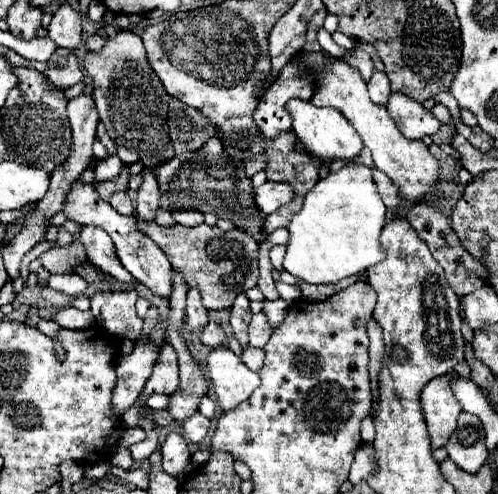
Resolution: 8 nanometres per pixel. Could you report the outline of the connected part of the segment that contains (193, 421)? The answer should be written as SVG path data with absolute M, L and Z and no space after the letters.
M195 412L191 418L181 422L181 428L183 428L183 434L189 442L199 444L209 430L209 418L205 418L201 412Z

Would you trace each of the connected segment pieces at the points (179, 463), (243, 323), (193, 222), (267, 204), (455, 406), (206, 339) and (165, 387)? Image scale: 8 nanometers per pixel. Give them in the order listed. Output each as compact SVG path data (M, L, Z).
M169 432L167 440L161 444L163 454L163 470L171 476L183 476L185 468L193 464L187 440L179 432Z
M239 294L233 308L231 308L231 318L229 318L229 324L231 324L231 330L233 330L233 336L239 340L241 346L249 346L249 340L247 340L247 326L251 322L251 316L253 312L249 310L249 300L245 294Z
M175 212L173 218L179 222L179 224L185 224L185 226L197 226L197 224L203 224L203 214L199 212Z
M265 182L263 186L255 188L255 202L263 214L273 214L291 198L295 196L295 190L287 186L287 182Z
M445 376L433 378L425 384L421 392L421 408L425 416L425 424L431 436L431 448L443 448L457 426L457 418L461 412L459 402L451 394L449 382Z
M209 322L201 332L201 342L207 346L213 346L213 348L219 348L223 344L223 338L225 338L225 332L215 322Z
M163 342L159 362L155 364L155 370L153 370L149 382L146 382L142 396L148 398L154 393L172 394L179 389L179 382L179 364L175 348L169 342Z

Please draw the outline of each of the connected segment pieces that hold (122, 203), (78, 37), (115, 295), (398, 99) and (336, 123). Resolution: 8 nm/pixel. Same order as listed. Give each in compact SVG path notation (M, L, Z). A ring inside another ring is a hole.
M115 192L109 200L109 204L123 216L131 216L133 214L133 204L131 204L131 198L127 192Z
M63 4L49 24L49 38L59 46L67 50L75 50L83 44L83 30L81 30L81 16L69 6Z
M97 292L91 296L91 312L103 330L117 338L137 340L143 320L135 312L137 292Z
M391 92L391 98L387 100L387 110L399 130L411 140L421 140L423 136L431 136L439 130L439 120L405 94Z
M301 98L289 100L285 108L293 118L293 132L305 144L305 150L311 152L313 156L333 158L333 160L353 160L361 152L363 142L359 134L355 134L355 128L347 122L347 118L343 118L343 114L339 114L339 110L319 108L313 106L309 100L301 100Z

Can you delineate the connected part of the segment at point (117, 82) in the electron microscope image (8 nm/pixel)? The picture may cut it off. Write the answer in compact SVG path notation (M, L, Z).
M117 32L99 52L89 52L83 68L95 82L95 106L107 128L109 138L117 148L123 164L141 162L145 168L155 168L175 156L175 148L167 128L167 92L163 82L147 64L143 42L133 32Z

